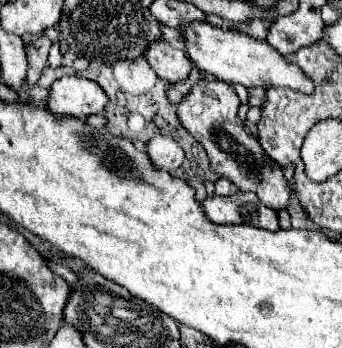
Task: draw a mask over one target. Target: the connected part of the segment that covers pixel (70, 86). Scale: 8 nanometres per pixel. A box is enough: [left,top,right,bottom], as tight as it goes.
[46,76,108,120]

